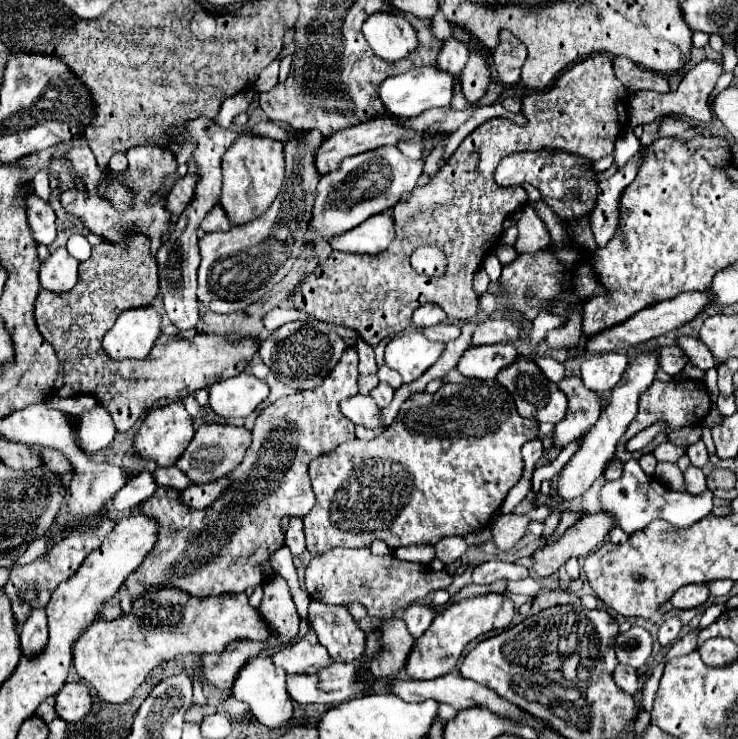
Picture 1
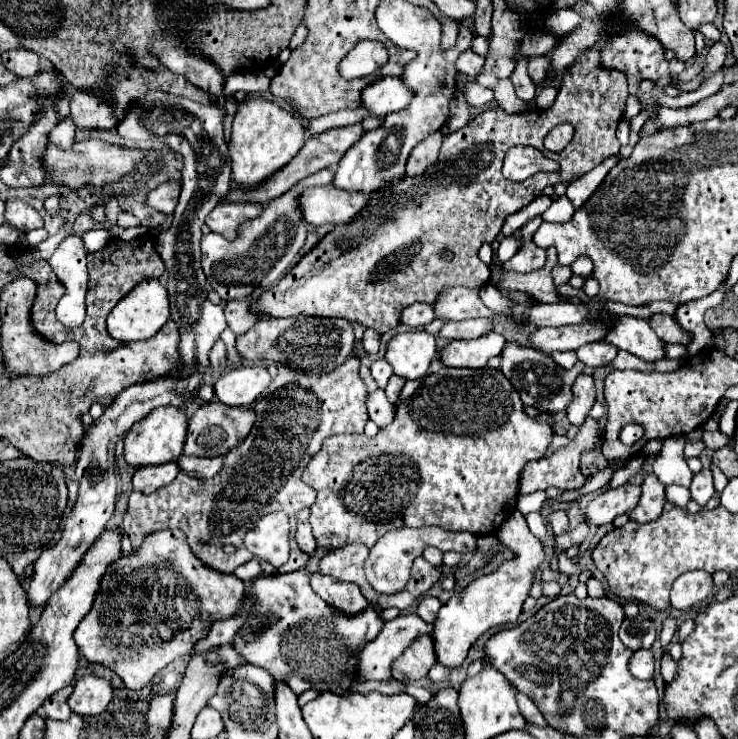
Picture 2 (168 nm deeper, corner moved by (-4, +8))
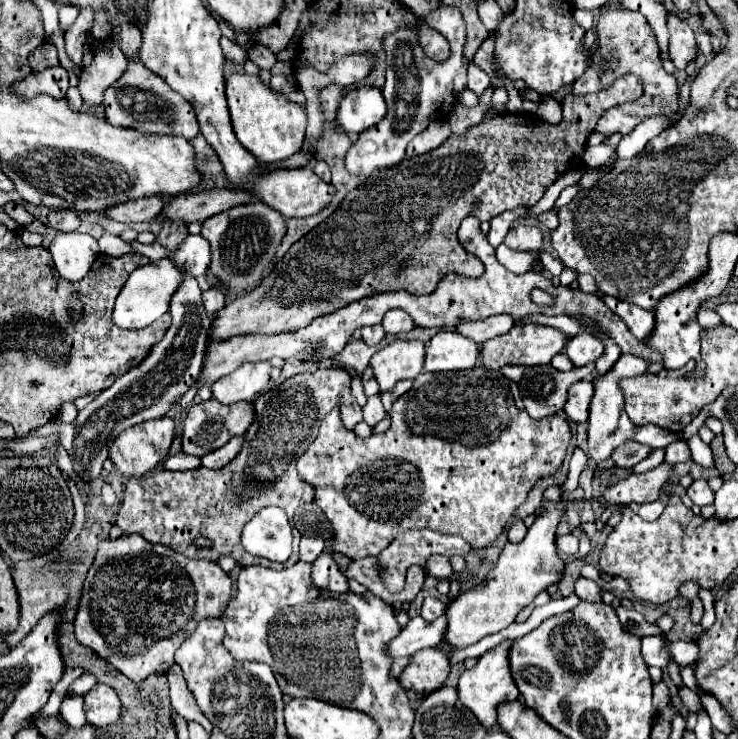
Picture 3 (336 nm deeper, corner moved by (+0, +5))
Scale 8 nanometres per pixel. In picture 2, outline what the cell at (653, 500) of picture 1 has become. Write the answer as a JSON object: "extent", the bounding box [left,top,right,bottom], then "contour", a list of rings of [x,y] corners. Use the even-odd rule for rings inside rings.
{"extent":[665,485,689,509],"contour":[[[669,485],[669,487],[665,487],[665,501],[669,501],[671,505],[675,505],[679,509],[687,509],[689,489],[681,487],[681,485]]]}

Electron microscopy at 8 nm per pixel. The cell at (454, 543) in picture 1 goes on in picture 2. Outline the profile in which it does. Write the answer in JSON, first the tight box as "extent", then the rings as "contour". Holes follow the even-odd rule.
{"extent":[365,527,477,593],"contour":[[[422,527],[419,529],[403,528],[385,533],[373,547],[365,561],[365,575],[371,587],[379,593],[397,593],[405,587],[407,579],[411,577],[411,567],[414,560],[421,556],[428,546],[437,547],[443,553],[469,553],[477,549],[477,537],[469,531],[443,531],[439,527]]]}

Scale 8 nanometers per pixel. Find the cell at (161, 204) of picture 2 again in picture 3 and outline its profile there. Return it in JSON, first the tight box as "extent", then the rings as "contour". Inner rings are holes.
{"extent":[105,198,161,222],"contour":[[[141,198],[141,202],[125,202],[125,206],[113,206],[105,210],[105,216],[117,222],[149,222],[161,212],[161,198]]]}

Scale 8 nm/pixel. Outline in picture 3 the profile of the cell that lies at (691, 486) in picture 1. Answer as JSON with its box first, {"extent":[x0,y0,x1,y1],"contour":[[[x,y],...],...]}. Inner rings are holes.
{"extent":[687,478,713,506],"contour":[[[699,478],[695,480],[689,488],[687,488],[687,496],[693,500],[693,504],[697,506],[707,506],[707,504],[713,504],[713,490],[709,488],[707,480]]]}

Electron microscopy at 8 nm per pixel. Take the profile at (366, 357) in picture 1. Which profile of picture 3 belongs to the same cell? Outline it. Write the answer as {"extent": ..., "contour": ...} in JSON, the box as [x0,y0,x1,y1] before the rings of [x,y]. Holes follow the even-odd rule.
{"extent":[361,324,385,346],"contour":[[[377,324],[377,326],[363,326],[361,328],[361,334],[363,334],[363,340],[373,346],[373,344],[379,344],[383,340],[385,330],[383,330],[381,324]]]}

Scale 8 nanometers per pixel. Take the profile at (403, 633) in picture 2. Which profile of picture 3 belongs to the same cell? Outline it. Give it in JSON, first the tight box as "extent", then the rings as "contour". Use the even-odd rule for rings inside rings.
{"extent":[389,616,447,658],"contour":[[[421,616],[411,618],[409,624],[401,630],[397,638],[389,644],[389,654],[393,658],[413,656],[423,648],[435,648],[445,640],[447,632],[447,616],[439,616],[435,622],[425,622]]]}

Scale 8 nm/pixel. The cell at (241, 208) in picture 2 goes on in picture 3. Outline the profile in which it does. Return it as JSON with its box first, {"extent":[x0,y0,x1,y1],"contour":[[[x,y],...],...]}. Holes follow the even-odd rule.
{"extent":[201,202,285,298],"contour":[[[265,202],[241,204],[205,220],[201,236],[211,244],[211,266],[205,274],[209,286],[221,288],[229,298],[245,294],[271,268],[285,232],[285,218]]]}

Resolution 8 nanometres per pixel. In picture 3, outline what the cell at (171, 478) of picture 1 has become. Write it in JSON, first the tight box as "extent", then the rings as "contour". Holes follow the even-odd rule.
{"extent":[201,436,245,468],"contour":[[[235,436],[231,438],[225,446],[221,446],[219,450],[213,450],[213,454],[205,454],[205,458],[201,458],[201,464],[205,468],[221,468],[225,464],[229,464],[241,450],[245,436]]]}

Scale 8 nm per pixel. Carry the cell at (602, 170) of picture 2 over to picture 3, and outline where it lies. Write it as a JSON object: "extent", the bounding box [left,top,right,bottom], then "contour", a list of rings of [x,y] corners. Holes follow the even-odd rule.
{"extent":[553,186,579,212],"contour":[[[569,186],[569,188],[565,188],[565,190],[559,194],[559,198],[557,198],[555,206],[553,206],[553,212],[559,212],[559,208],[563,208],[565,204],[569,204],[569,202],[575,198],[577,192],[579,192],[579,186]]]}

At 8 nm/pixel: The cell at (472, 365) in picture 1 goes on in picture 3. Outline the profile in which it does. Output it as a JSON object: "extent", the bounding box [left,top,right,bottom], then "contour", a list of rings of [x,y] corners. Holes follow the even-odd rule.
{"extent":[425,332,481,372],"contour":[[[439,332],[427,344],[425,372],[447,372],[447,370],[465,370],[479,366],[481,354],[477,354],[479,344],[457,334],[457,332]]]}

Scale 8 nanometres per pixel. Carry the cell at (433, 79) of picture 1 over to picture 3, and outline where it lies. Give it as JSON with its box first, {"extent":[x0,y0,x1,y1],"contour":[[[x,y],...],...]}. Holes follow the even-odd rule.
{"extent":[335,86,385,134],"contour":[[[359,86],[343,96],[335,116],[337,126],[347,134],[361,134],[385,116],[385,100],[379,88]]]}

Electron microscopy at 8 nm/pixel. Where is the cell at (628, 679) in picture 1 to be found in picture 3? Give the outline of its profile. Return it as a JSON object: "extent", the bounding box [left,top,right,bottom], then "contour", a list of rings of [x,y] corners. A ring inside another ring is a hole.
{"extent":[643,634,673,672],"contour":[[[657,634],[657,636],[645,636],[643,638],[643,660],[647,666],[657,666],[663,672],[667,672],[667,666],[673,662],[673,656],[669,652],[669,640],[665,634]]]}

